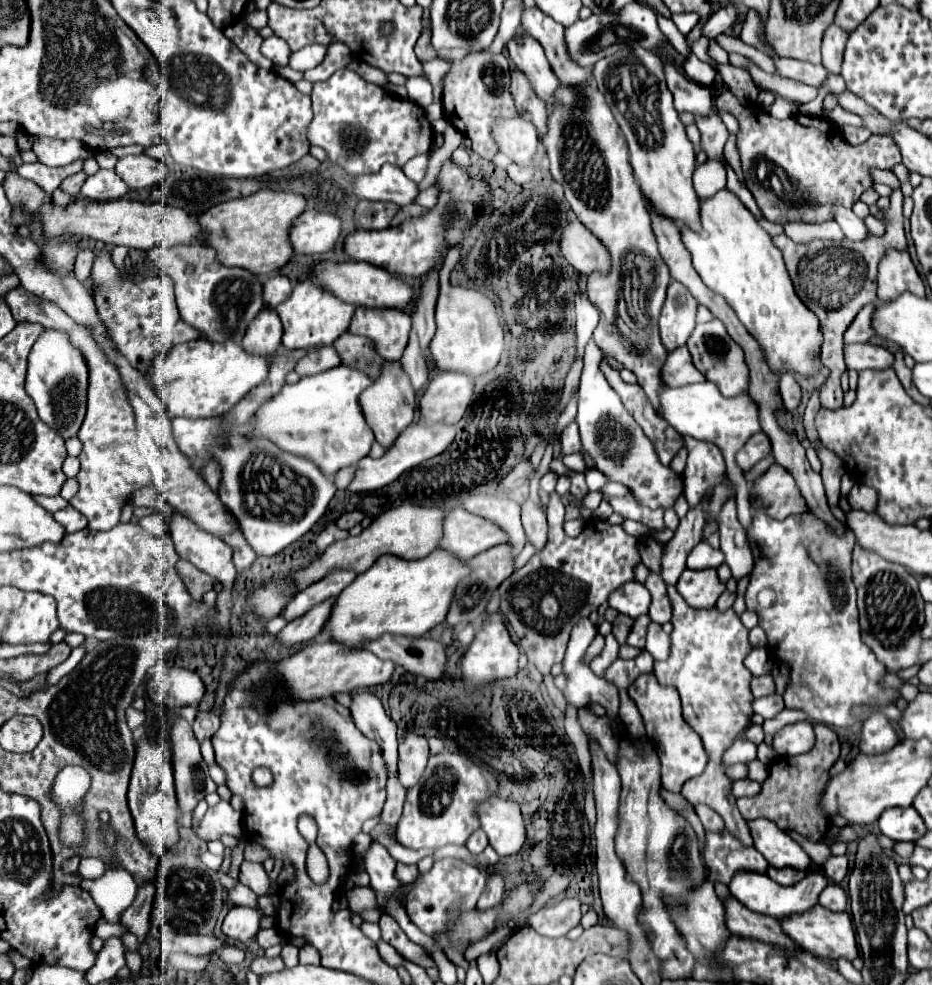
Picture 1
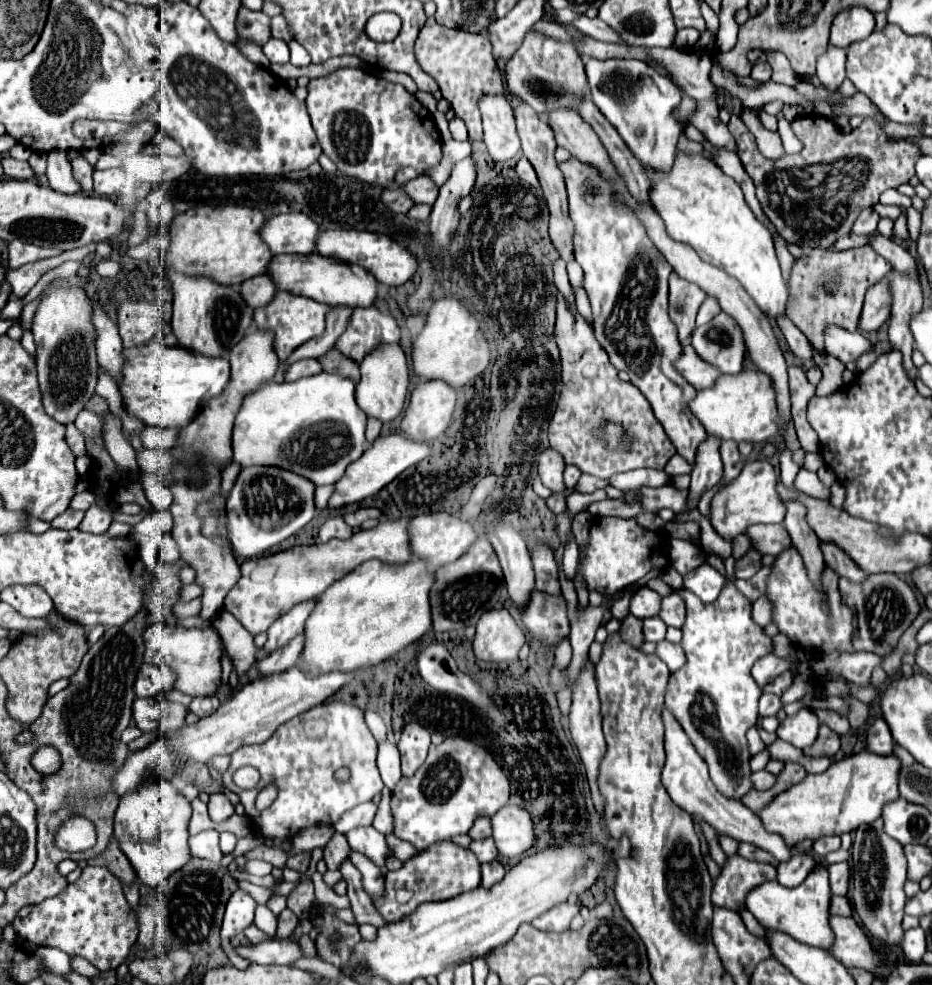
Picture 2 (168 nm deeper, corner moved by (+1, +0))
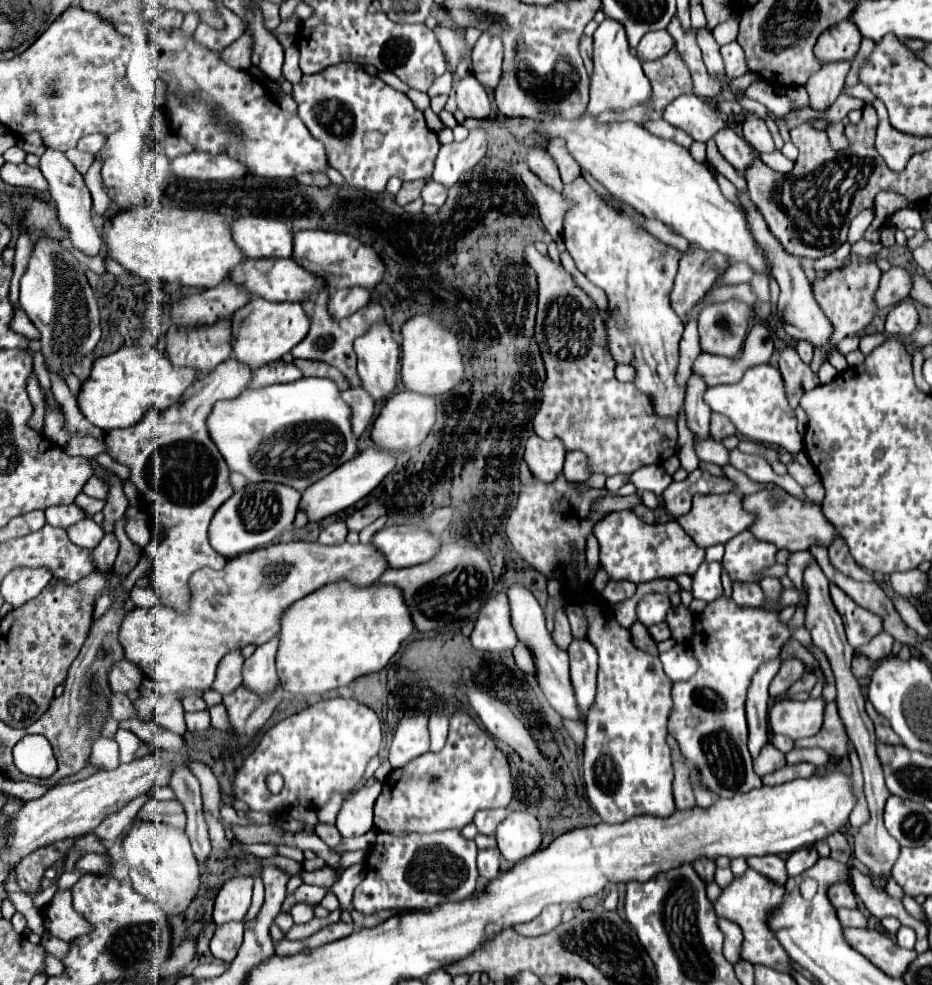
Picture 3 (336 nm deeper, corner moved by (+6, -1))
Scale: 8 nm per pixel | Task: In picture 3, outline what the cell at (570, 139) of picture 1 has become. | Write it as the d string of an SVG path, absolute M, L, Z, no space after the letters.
M579 176L567 184L563 192L575 202L565 218L563 242L579 272L607 292L611 312L605 324L613 358L637 368L635 384L651 396L659 416L677 418L679 406L685 400L685 386L677 386L675 382L683 322L673 312L669 294L681 252L633 224L631 218L621 218L617 210L611 210L611 206L601 200L585 178Z

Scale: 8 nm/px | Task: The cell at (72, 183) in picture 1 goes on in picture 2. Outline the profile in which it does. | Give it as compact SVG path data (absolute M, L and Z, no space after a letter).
M78 157L72 161L72 167L74 167L74 179L80 183L82 191L84 193L90 193L92 191L92 165L84 159L84 157Z

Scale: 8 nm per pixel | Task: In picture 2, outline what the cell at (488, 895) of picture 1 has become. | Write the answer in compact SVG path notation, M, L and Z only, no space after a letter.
M498 861L482 865L482 887L490 889L498 881L502 881L502 877L504 877L504 867Z

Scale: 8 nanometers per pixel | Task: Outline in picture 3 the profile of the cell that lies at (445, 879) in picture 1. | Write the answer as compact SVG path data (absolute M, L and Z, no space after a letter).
M441 830L431 834L405 834L395 836L391 832L377 832L375 846L369 848L367 860L365 860L365 880L355 888L353 894L353 908L363 914L375 914L379 910L387 908L433 908L443 902L461 902L469 898L477 888L477 846L473 840L465 840L459 830Z

